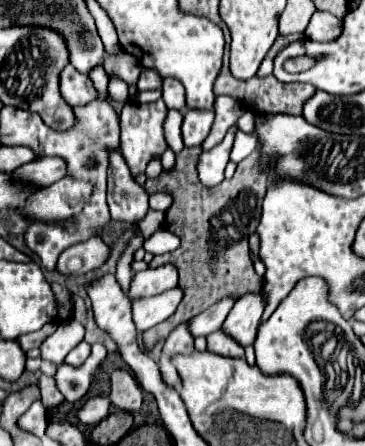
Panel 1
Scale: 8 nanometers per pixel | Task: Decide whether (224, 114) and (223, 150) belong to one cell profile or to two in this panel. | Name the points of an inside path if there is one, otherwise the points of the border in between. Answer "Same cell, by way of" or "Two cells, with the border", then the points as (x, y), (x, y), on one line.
Two cells, with the border (203, 151), (210, 151), (216, 145), (219, 145), (226, 136), (226, 133), (228, 133), (228, 129), (237, 125)

